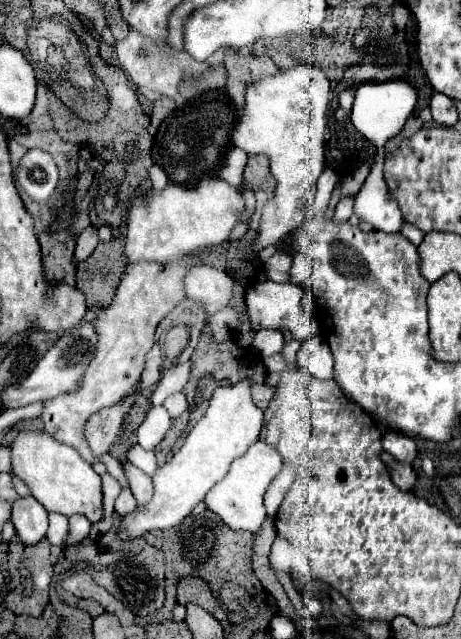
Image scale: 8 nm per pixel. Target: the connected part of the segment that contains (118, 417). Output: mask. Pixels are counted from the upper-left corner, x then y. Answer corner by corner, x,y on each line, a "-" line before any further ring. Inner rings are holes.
128,396
122,402
96,412
88,420
86,438
88,438
88,444
96,456
104,456
110,452
110,446
116,440
116,436
122,428
122,422
124,422
132,404
134,404
134,396

